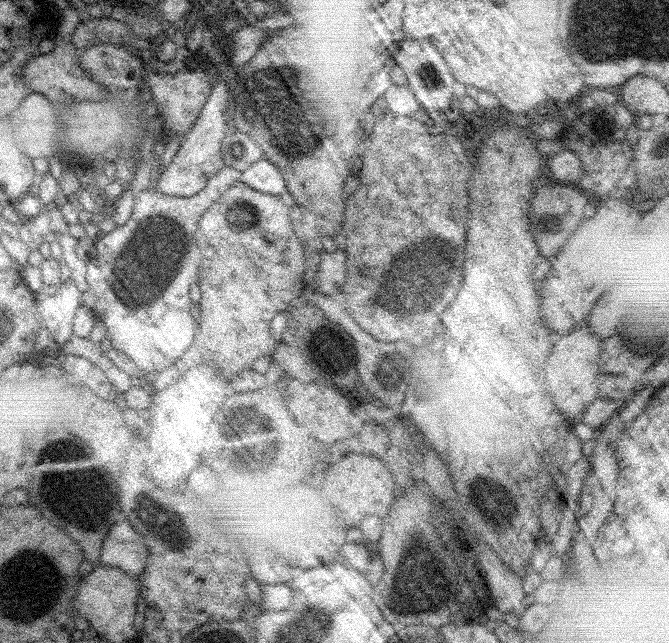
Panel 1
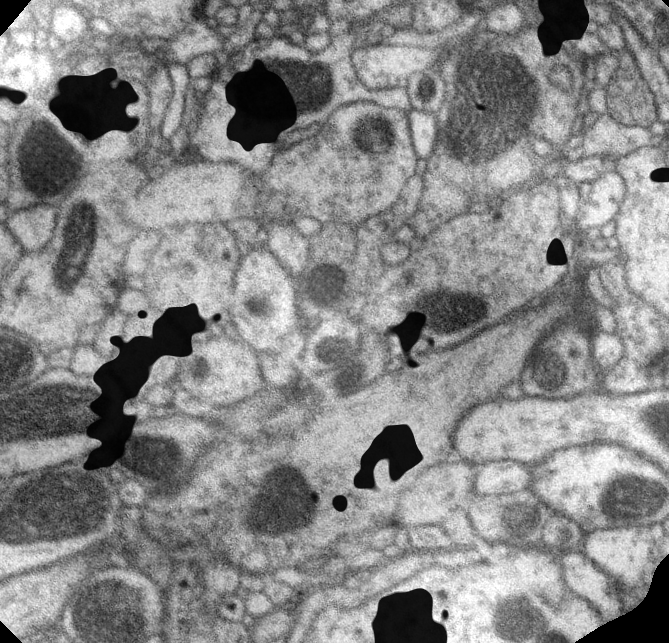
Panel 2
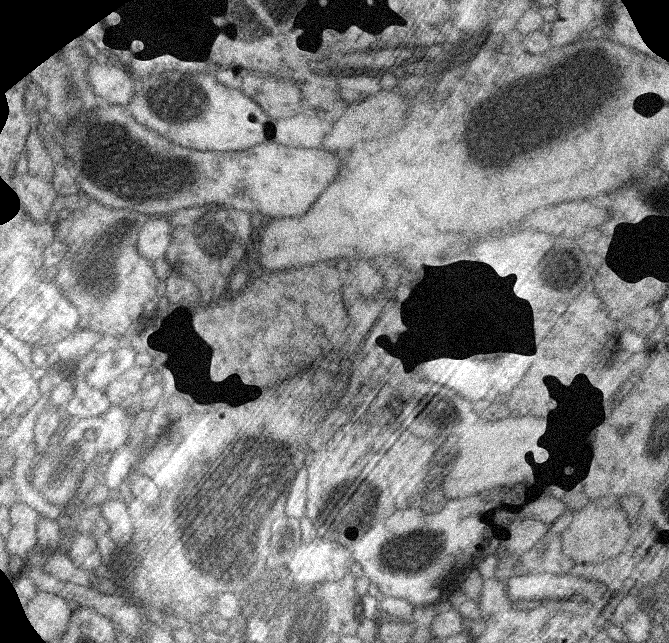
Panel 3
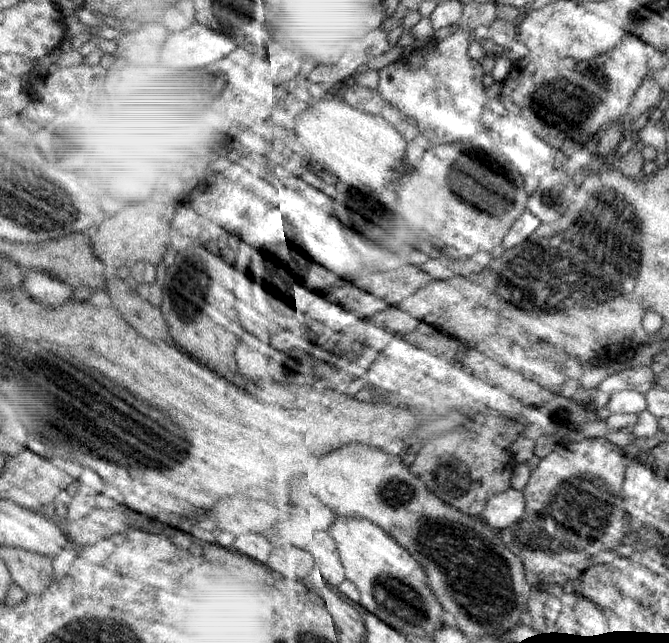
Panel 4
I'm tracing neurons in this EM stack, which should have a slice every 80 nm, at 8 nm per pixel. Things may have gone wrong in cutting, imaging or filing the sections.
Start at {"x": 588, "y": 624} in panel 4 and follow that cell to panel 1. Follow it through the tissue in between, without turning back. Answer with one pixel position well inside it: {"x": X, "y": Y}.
{"x": 641, "y": 92}

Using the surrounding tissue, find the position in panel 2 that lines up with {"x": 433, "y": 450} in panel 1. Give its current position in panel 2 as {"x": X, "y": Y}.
{"x": 293, "y": 419}

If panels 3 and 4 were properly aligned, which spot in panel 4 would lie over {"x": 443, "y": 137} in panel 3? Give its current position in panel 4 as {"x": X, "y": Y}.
{"x": 208, "y": 468}

